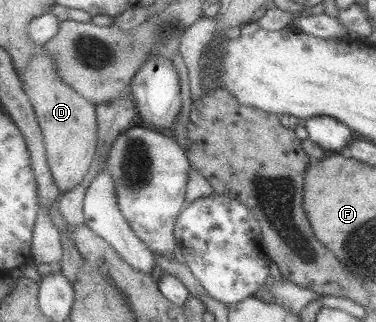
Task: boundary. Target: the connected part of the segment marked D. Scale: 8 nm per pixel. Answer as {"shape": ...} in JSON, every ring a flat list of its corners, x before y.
{"shape":[[38,49,23,70,22,89,33,107,45,147,50,175,60,195,70,192,89,173,97,146,95,105,78,95,58,76,48,54]]}

